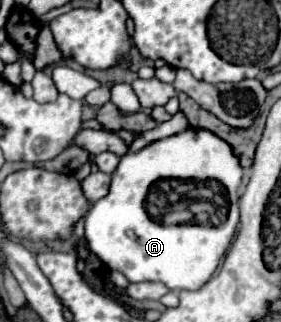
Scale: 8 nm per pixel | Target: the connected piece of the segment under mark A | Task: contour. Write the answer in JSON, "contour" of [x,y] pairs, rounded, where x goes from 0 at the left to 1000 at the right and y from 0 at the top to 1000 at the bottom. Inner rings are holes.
{"contour":[[[658,401],[616,425],[552,438],[488,475],[445,475],[431,488],[409,537],[395,543],[388,599],[367,618],[352,618],[302,668],[310,767],[402,842],[431,842],[459,866],[459,879],[566,873],[566,879],[594,885],[601,898],[665,898],[665,904],[715,898],[751,866],[751,854],[765,848],[779,817],[794,811],[801,780],[836,736],[836,717],[851,699],[858,562],[865,562],[865,519],[851,512],[851,488],[836,488],[836,469],[822,463],[822,450],[808,450],[808,438],[794,438],[744,401]],[[609,556],[630,556],[630,562],[765,556],[765,562],[779,562],[808,593],[794,680],[765,699],[744,699],[744,693],[680,693],[680,699],[673,693],[601,693],[601,699],[587,699],[573,680],[559,680],[559,655],[594,655],[594,637],[580,643],[580,630],[573,630],[580,599],[566,587],[566,562],[609,562]]]}

